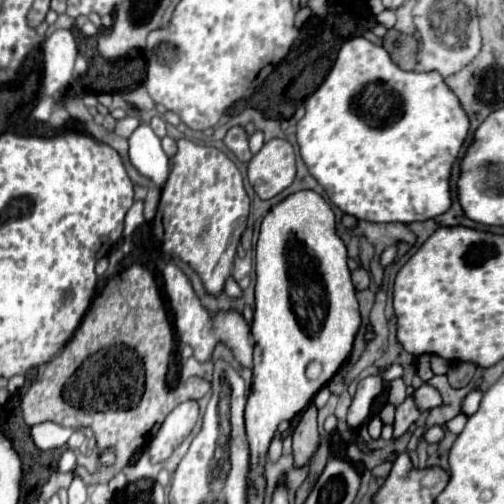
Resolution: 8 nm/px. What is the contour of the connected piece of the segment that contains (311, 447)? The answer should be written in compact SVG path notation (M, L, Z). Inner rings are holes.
M310 403L302 415L300 415L300 421L292 433L294 437L294 463L296 467L304 465L312 453L318 449L318 429L316 429L316 405Z

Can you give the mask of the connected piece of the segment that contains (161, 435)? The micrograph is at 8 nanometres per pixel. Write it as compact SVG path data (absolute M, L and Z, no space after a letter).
M196 401L180 403L162 423L158 433L148 443L148 455L152 463L164 461L178 445L180 441L192 431L194 423L198 419L198 405Z

